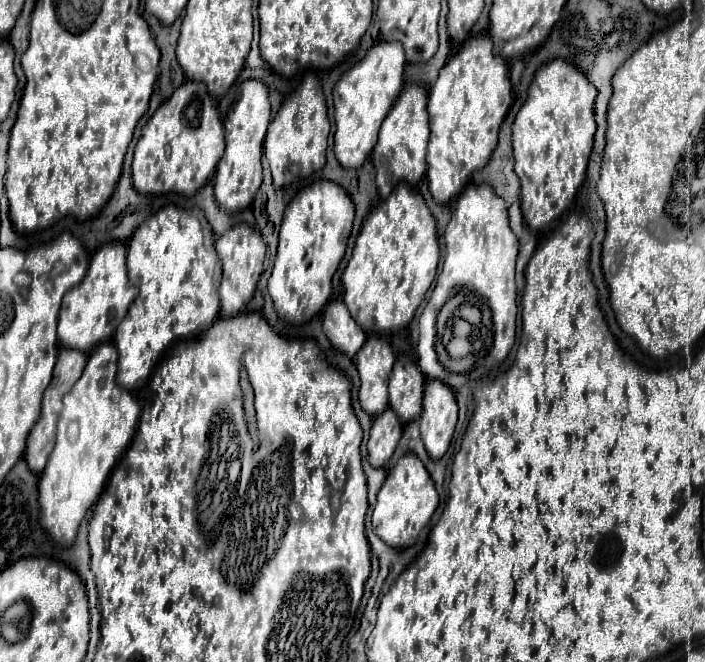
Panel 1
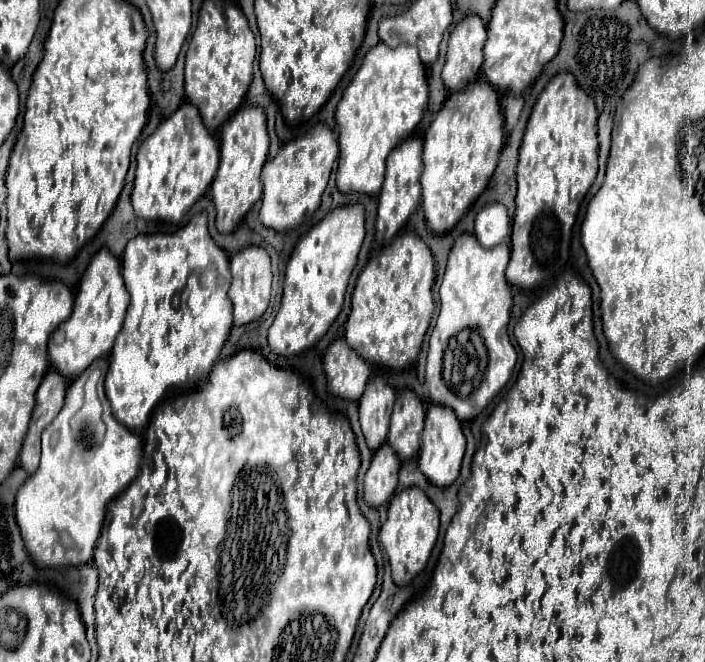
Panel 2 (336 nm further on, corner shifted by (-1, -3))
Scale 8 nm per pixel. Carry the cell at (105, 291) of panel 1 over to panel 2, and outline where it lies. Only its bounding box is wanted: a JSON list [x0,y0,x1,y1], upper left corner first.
[48,248,130,378]

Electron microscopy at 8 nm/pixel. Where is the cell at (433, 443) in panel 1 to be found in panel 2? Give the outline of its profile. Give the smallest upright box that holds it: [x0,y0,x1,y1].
[420,406,466,488]

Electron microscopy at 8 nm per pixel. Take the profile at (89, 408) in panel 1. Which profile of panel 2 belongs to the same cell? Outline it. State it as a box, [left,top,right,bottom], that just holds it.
[16,368,142,570]

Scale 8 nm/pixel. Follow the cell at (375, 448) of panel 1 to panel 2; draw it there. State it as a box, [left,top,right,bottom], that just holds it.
[364,444,400,508]

